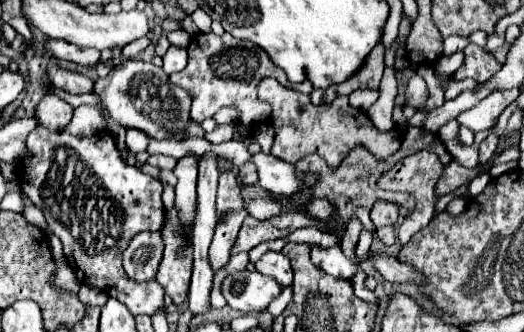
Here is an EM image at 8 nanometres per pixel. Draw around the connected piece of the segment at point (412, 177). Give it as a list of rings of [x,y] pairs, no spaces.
[[[416,152],[408,158],[404,158],[402,162],[398,162],[392,170],[388,170],[382,178],[380,178],[380,186],[382,186],[382,180],[386,180],[384,188],[386,190],[394,190],[394,192],[410,192],[414,198],[416,198],[416,208],[414,212],[402,222],[402,226],[398,228],[398,240],[400,244],[404,246],[418,230],[426,228],[434,216],[434,204],[436,204],[436,192],[434,192],[434,186],[440,178],[440,172],[442,172],[442,164],[438,162],[438,156],[432,154],[432,152]]]

